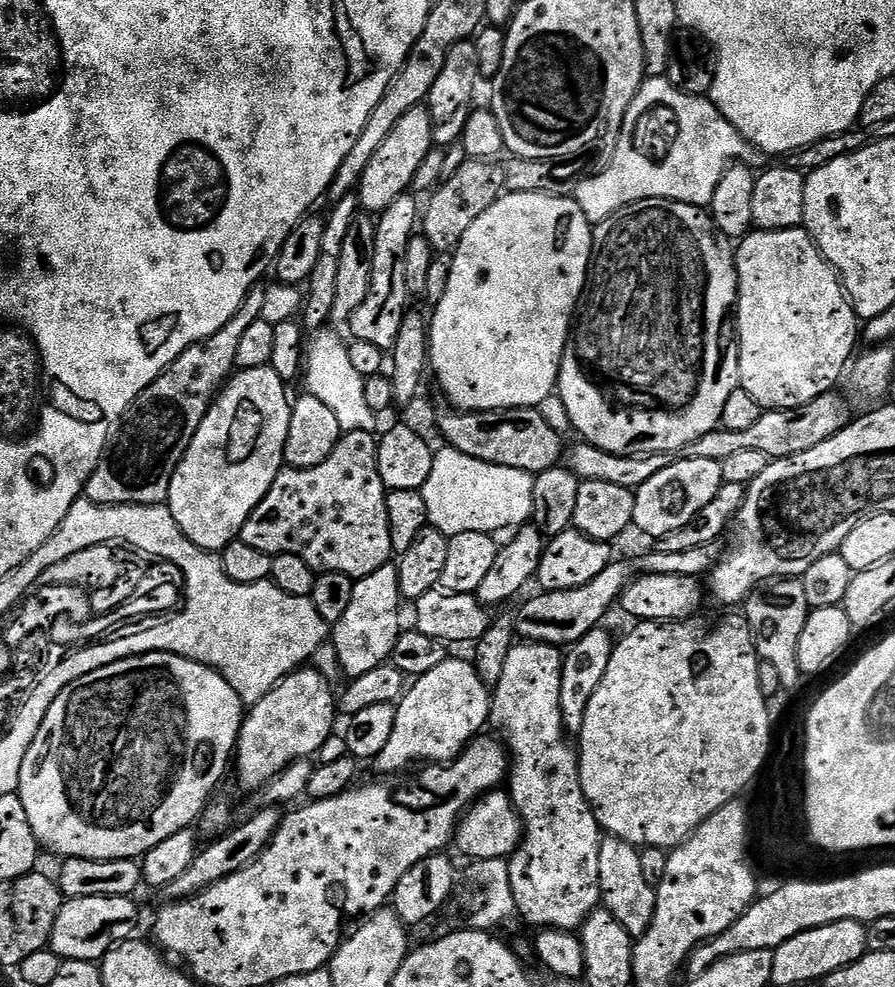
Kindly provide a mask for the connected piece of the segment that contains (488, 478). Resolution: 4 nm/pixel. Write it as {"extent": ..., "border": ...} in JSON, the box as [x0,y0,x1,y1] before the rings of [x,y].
{"extent":[422,446,533,538],"border":[[[447,446],[441,449],[435,453],[430,478],[422,489],[431,527],[451,538],[471,532],[497,534],[508,527],[516,530],[531,521],[533,473],[482,462]]]}

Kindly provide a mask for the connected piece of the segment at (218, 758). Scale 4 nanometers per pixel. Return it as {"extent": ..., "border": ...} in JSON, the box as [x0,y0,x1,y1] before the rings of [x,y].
{"extent":[18,652,245,860],"border":[[[147,652],[141,656],[115,660],[112,664],[78,678],[70,686],[62,689],[54,699],[22,762],[18,795],[22,806],[26,806],[26,818],[30,818],[30,826],[37,841],[45,849],[53,848],[60,858],[77,856],[87,860],[134,860],[158,846],[158,842],[166,842],[166,838],[178,834],[178,830],[192,828],[195,820],[197,823],[203,817],[204,809],[209,807],[213,799],[212,791],[219,786],[224,771],[227,768],[229,771],[230,761],[234,756],[233,749],[236,747],[236,739],[245,715],[245,704],[238,698],[234,686],[230,686],[230,682],[222,678],[222,674],[173,652]]]}

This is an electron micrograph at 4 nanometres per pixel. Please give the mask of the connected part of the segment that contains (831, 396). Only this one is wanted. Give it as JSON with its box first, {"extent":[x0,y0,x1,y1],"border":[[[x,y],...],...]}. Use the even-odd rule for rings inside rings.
{"extent":[682,391,848,461],"border":[[[839,391],[827,392],[825,396],[814,398],[814,402],[806,402],[806,406],[797,408],[782,408],[779,410],[765,411],[750,426],[750,430],[741,432],[726,432],[717,430],[690,442],[682,453],[683,458],[710,458],[722,461],[730,458],[737,450],[762,450],[770,458],[793,456],[810,450],[810,446],[818,446],[818,442],[826,442],[834,434],[841,432],[848,423],[848,404],[839,396]]]}

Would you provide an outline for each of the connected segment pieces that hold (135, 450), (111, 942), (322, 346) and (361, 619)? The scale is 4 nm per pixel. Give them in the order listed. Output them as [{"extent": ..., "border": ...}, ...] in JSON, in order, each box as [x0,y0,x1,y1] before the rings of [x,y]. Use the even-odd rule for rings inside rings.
[{"extent":[83,300,261,504],"border":[[[245,300],[244,307],[218,330],[218,334],[185,350],[124,411],[124,417],[118,421],[120,432],[113,431],[109,435],[102,458],[84,486],[83,495],[91,504],[164,504],[167,501],[174,470],[182,462],[208,408],[233,375],[244,331],[261,319],[254,300]]]},{"extent":[50,896,140,960],"border":[[[132,896],[118,898],[74,898],[65,899],[60,908],[58,918],[54,922],[54,930],[50,941],[50,950],[65,960],[95,960],[104,959],[111,948],[133,939],[136,919],[140,912],[136,909]]]},{"extent":[302,331,378,433],"border":[[[328,331],[315,333],[306,348],[306,371],[302,380],[308,383],[307,395],[318,398],[318,402],[325,404],[337,416],[341,433],[375,433],[378,420],[368,402],[368,392],[364,389],[365,377],[360,376],[351,365],[348,344],[340,341],[338,333]]]},{"extent":[330,563,402,677],"border":[[[395,563],[383,564],[374,570],[374,574],[361,576],[355,581],[354,594],[350,594],[350,607],[330,632],[330,643],[336,647],[340,671],[345,677],[370,674],[370,670],[391,657],[394,642],[398,642],[402,631],[400,604],[402,597]]]}]

